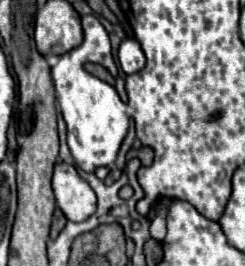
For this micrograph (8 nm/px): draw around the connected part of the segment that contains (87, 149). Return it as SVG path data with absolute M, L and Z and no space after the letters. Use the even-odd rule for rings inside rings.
M83 16L81 26L83 26L83 36L85 36L81 46L63 54L59 62L51 68L51 76L57 90L57 102L67 124L69 150L75 162L79 164L79 168L83 168L85 172L95 172L95 168L111 166L115 162L119 146L129 130L131 108L121 102L113 86L101 82L99 78L91 76L83 68L83 64L95 62L95 64L105 66L111 74L117 74L117 66L111 56L111 42L101 22L95 16Z

